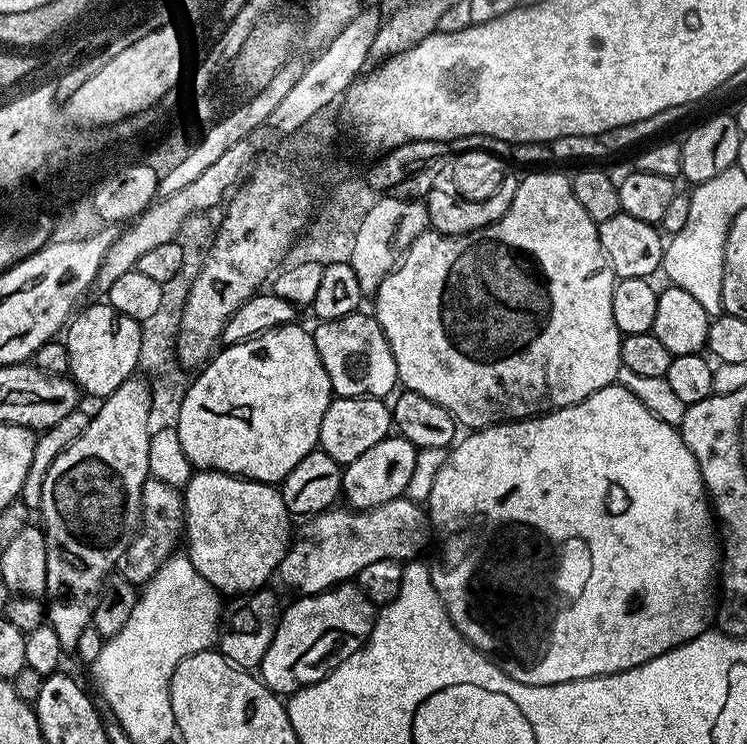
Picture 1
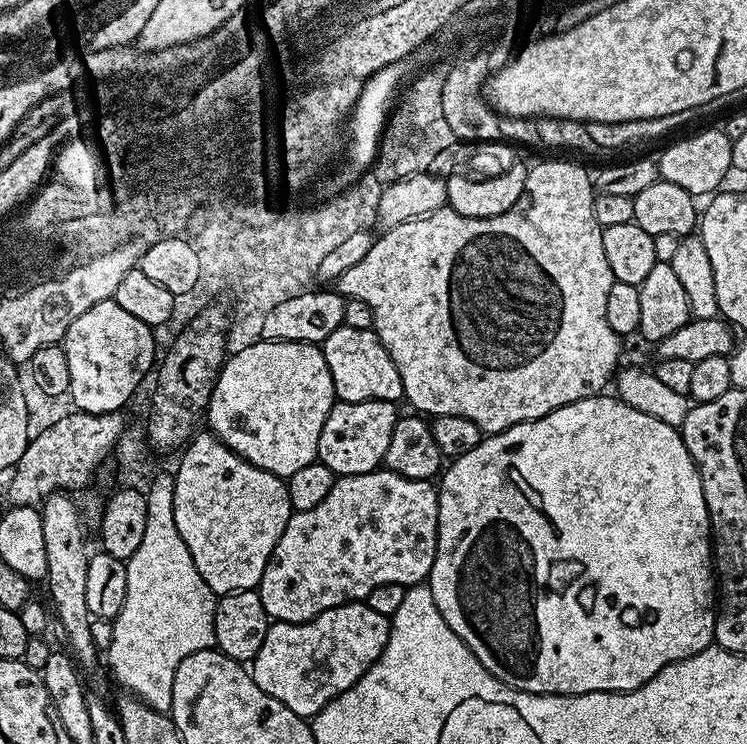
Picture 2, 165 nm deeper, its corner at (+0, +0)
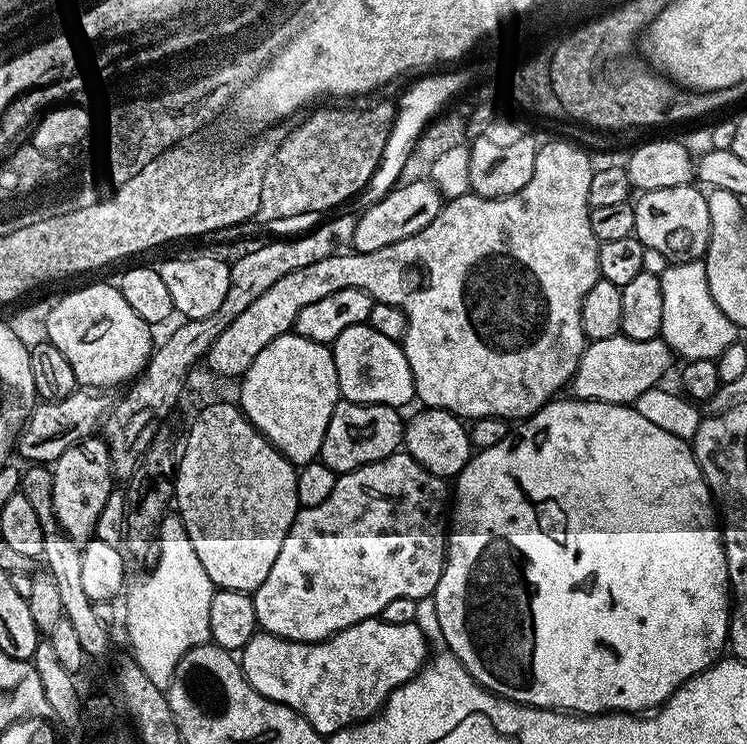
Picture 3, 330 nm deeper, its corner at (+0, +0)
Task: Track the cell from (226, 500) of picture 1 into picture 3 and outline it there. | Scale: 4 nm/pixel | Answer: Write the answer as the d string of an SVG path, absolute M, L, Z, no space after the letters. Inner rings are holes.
M235 403L208 406L194 417L191 424L192 429L189 430L188 437L184 440L184 453L182 451L179 453L176 465L175 511L184 524L186 534L190 534L190 542L194 545L194 551L198 553L198 559L202 561L202 570L210 574L213 585L217 589L225 588L251 594L258 586L262 586L262 582L266 582L266 574L270 574L270 569L274 566L274 558L278 558L278 550L282 550L282 542L286 542L286 534L297 512L301 509L296 481L297 465L290 463L261 432L256 431L256 428L245 418L244 413Z

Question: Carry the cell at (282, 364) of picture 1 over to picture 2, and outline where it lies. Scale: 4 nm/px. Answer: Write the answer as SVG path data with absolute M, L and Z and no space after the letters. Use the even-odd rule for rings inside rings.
M261 338L246 350L225 359L208 403L206 424L208 420L207 427L212 435L246 462L287 478L298 474L302 466L317 463L318 434L322 434L322 426L326 426L326 418L335 403L336 391L330 378L330 366L326 366L326 358L317 345Z

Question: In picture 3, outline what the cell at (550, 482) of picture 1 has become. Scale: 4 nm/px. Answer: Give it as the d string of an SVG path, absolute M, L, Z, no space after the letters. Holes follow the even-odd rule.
M560 399L549 400L533 416L517 423L502 442L479 449L455 477L444 569L434 593L439 635L444 636L447 651L460 659L464 669L482 687L504 700L581 716L606 712L648 714L667 702L691 676L709 671L720 651L725 651L730 589L718 509L689 441L654 426L654 422L638 414L635 406Z

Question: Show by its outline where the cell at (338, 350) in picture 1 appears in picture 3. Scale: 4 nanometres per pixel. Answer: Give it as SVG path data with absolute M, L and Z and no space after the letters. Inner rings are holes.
M366 323L342 330L342 334L338 334L338 338L332 341L330 347L334 366L338 370L338 386L343 399L355 404L388 404L397 410L403 409L403 404L413 403L416 387L410 374L410 362L406 362L404 349L397 341L378 334L378 330Z

